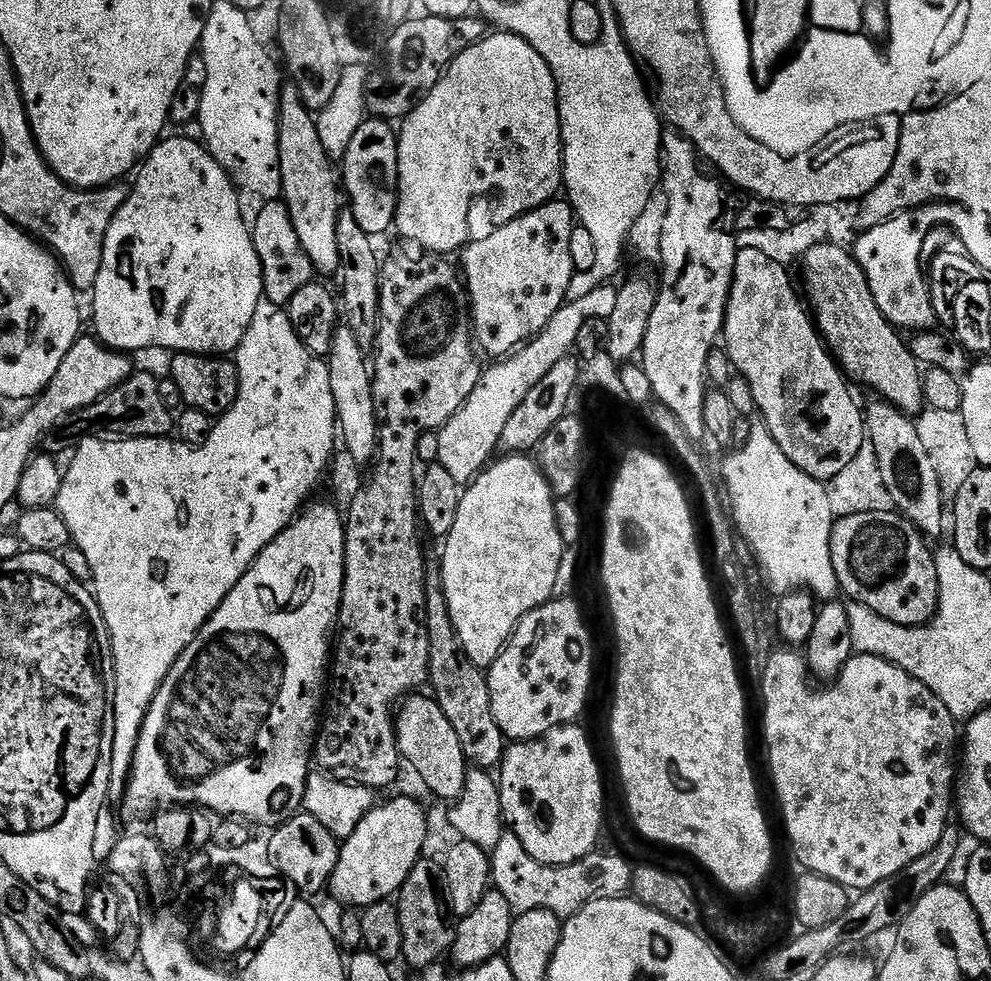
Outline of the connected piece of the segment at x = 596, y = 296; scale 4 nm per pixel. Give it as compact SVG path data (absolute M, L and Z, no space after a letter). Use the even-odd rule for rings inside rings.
M605 286L585 294L583 298L568 300L550 318L547 326L534 339L523 345L519 350L501 359L493 368L485 367L480 373L478 386L474 386L474 394L462 402L458 414L450 418L440 429L438 438L438 462L446 468L447 473L461 486L467 486L488 467L493 459L492 454L497 450L502 438L502 430L514 410L522 406L522 398L558 366L560 360L569 355L577 347L578 330L590 319L607 321L617 303L617 289Z

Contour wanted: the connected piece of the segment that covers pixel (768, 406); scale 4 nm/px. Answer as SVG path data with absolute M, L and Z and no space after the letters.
M744 246L736 253L732 289L724 315L722 344L732 359L733 369L750 384L750 394L754 394L762 422L768 427L774 442L782 446L782 454L786 454L794 466L814 479L827 482L842 474L842 470L854 462L858 450L862 450L866 443L866 416L862 408L856 405L855 398L848 393L849 381L828 351L787 270L770 253L760 248L763 247Z

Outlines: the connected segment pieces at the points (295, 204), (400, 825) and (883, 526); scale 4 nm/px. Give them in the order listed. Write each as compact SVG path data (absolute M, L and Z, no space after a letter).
M291 82L285 83L280 89L278 142L281 195L290 212L294 230L301 239L302 248L310 258L313 269L319 275L333 277L340 268L337 242L337 214L340 211L338 178L337 175L335 178L330 168L332 164L322 146L315 117L301 102L301 96Z
M396 796L385 804L377 803L358 822L358 830L340 844L340 857L330 881L330 896L353 910L391 901L422 858L420 851L427 840L428 820L418 801Z
M895 510L850 514L833 523L827 555L832 559L832 572L851 603L866 606L895 624L918 628L936 615L940 601L936 557L927 543L922 533Z

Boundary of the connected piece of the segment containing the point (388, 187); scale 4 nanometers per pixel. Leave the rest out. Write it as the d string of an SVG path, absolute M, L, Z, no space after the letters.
M379 118L365 119L362 126L358 126L358 134L350 141L350 150L346 150L342 161L344 178L342 174L342 188L348 191L350 211L354 218L358 218L358 226L366 230L366 234L379 238L383 232L392 232L396 223L396 193L399 189L398 182L398 132L387 120Z

